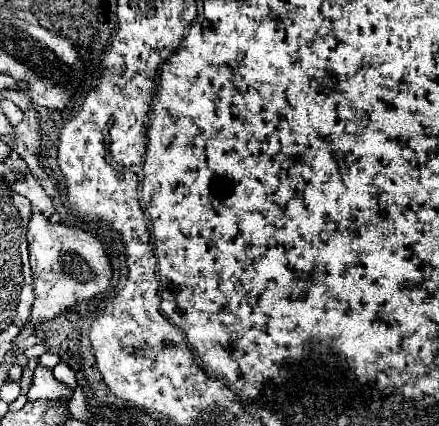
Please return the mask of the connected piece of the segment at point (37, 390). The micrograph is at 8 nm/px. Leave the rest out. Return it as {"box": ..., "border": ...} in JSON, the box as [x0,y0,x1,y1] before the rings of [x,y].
{"box":[29,366,73,400],"border":[[[37,366],[33,374],[33,384],[29,388],[29,400],[59,400],[59,398],[71,398],[73,388],[59,382],[53,372],[45,366]]]}

